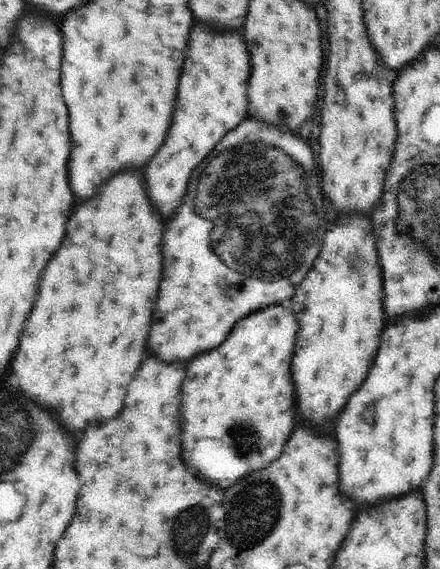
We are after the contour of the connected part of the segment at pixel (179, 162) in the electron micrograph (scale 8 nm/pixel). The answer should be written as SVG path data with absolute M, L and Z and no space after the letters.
M194 23L194 29L190 33L190 43L188 43L188 55L184 61L182 77L180 77L174 119L164 139L164 145L160 147L160 151L156 153L156 157L150 161L146 169L150 201L162 215L172 215L176 211L176 207L182 203L182 197L186 193L190 173L202 163L202 159L206 159L212 153L216 143L220 143L224 135L228 135L228 131L236 129L248 117L246 91L248 91L250 71L252 71L250 55L248 55L244 37L238 31L216 31L216 27Z

